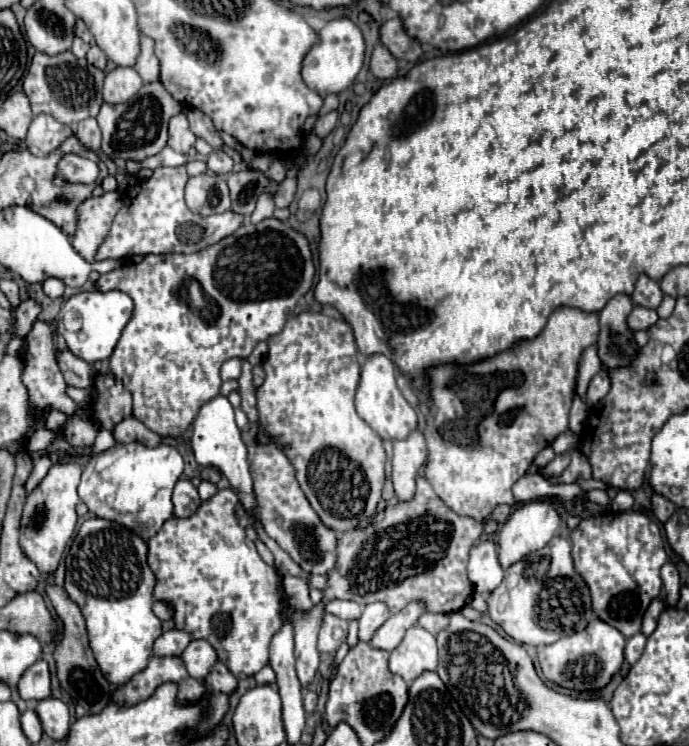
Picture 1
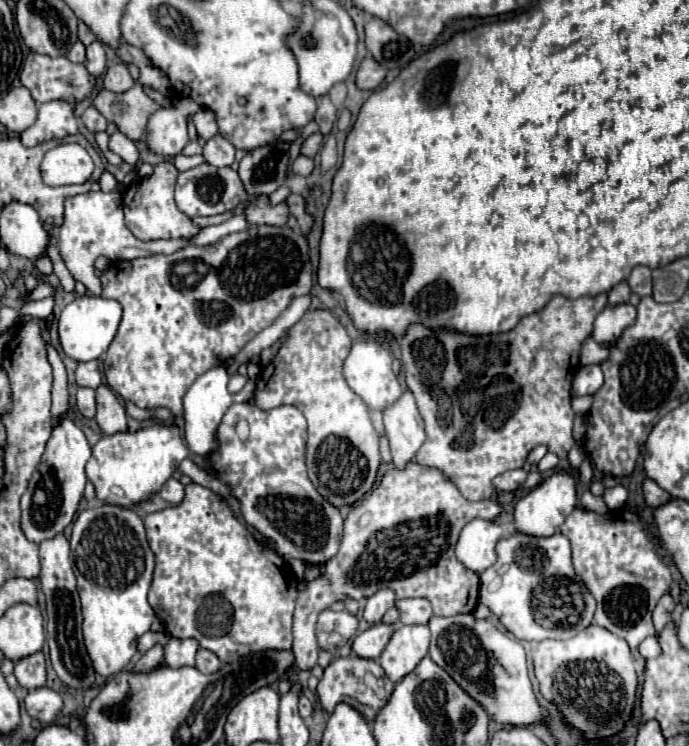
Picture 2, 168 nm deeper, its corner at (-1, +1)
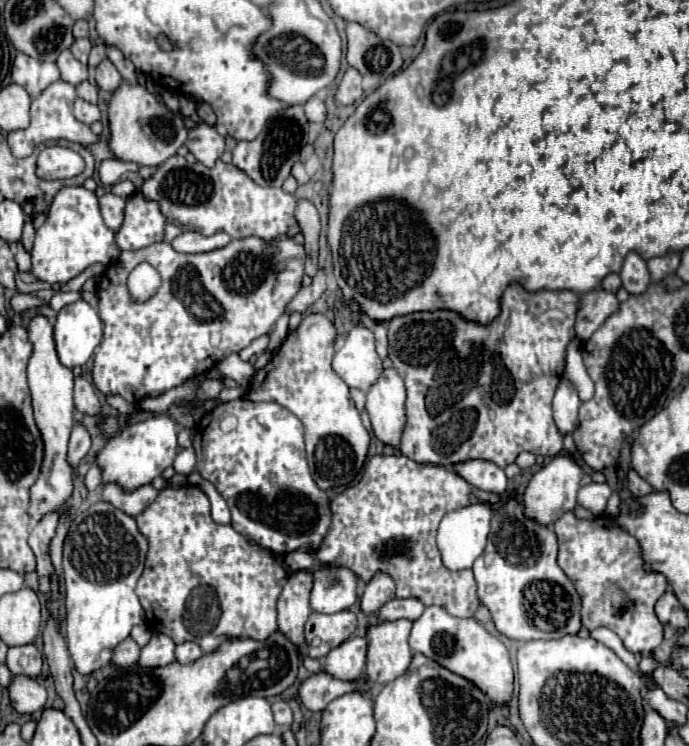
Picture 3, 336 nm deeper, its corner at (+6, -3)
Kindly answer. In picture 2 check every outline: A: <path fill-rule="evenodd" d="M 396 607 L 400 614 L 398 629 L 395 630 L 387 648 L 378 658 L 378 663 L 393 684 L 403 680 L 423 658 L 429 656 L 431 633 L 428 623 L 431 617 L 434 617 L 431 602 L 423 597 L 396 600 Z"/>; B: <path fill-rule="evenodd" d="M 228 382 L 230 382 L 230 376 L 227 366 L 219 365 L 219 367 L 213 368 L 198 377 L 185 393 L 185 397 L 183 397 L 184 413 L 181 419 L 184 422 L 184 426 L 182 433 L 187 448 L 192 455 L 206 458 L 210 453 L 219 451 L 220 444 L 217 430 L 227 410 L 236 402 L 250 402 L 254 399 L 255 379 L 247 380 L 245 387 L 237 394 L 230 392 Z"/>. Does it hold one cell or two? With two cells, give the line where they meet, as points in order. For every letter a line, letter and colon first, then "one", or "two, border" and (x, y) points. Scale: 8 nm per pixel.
A: two, border (399, 624), (413, 624), (427, 625)
B: one

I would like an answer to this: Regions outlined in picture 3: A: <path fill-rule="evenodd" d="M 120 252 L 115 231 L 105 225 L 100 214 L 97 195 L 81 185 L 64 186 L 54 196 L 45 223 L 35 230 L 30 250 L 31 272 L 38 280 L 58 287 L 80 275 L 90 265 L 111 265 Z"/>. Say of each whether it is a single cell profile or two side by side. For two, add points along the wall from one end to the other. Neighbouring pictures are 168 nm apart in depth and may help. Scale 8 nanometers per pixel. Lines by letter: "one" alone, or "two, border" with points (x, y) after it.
A: one

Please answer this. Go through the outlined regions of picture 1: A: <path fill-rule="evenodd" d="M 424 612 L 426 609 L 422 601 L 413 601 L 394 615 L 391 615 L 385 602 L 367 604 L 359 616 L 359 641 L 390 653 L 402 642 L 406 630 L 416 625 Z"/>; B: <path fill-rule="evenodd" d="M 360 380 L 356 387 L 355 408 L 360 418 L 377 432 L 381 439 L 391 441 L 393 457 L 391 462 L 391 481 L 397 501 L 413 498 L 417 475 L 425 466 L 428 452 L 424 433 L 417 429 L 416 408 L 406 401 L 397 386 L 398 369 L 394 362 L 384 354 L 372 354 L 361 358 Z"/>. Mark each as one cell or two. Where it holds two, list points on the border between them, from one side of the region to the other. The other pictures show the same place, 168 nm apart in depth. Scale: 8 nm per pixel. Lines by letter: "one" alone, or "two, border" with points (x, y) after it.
A: two, border (391, 615), (374, 632), (369, 642)
B: two, border (416, 429), (406, 437), (391, 441)

